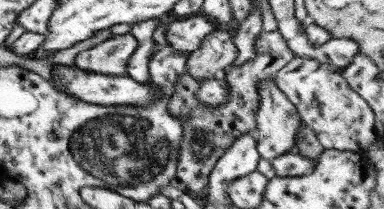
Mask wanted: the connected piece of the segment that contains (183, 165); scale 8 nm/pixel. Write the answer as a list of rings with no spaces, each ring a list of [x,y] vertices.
[[[277,30],[259,32],[254,41],[254,54],[255,57],[244,61],[243,65],[229,65],[218,74],[219,78],[223,78],[224,82],[228,83],[228,99],[222,106],[205,108],[204,103],[199,103],[198,99],[194,98],[194,93],[200,86],[199,81],[195,81],[186,70],[176,80],[168,110],[173,117],[180,119],[182,134],[178,147],[175,177],[170,179],[169,183],[171,187],[183,193],[199,193],[201,189],[206,190],[205,177],[208,177],[211,168],[229,149],[234,139],[243,134],[256,137],[255,112],[260,97],[255,85],[258,85],[258,81],[262,79],[273,78],[273,74],[294,56]]]

